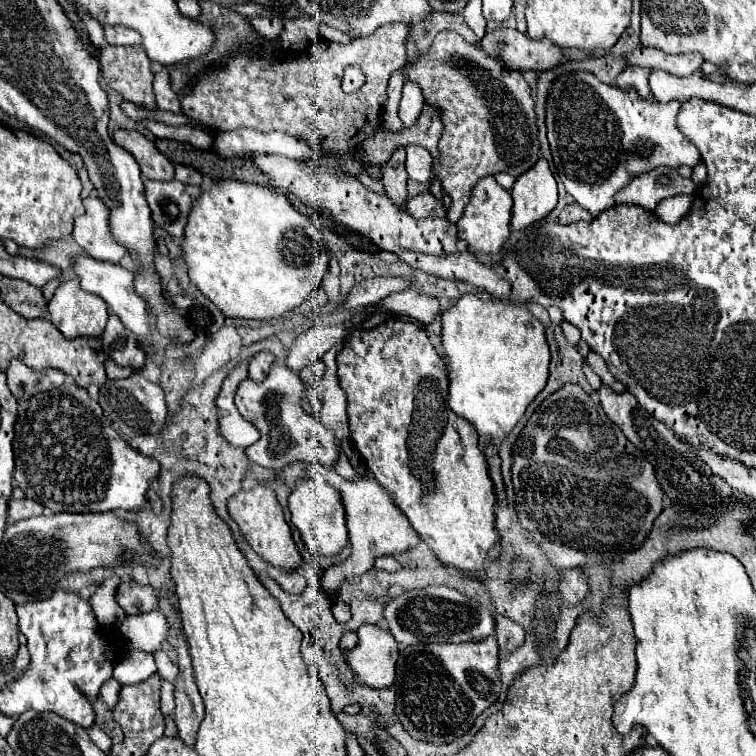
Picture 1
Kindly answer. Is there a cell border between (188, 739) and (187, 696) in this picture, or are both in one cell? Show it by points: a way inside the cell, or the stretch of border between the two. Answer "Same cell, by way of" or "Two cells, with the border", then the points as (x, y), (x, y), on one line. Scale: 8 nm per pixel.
Same cell, by way of (178, 717)

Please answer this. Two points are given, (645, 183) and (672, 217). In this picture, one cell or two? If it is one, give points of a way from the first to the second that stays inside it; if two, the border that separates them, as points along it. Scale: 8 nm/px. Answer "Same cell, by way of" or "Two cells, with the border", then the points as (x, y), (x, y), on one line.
Two cells, with the border (654, 213), (656, 206), (666, 198), (673, 198), (674, 196), (679, 196), (680, 194), (693, 195)

